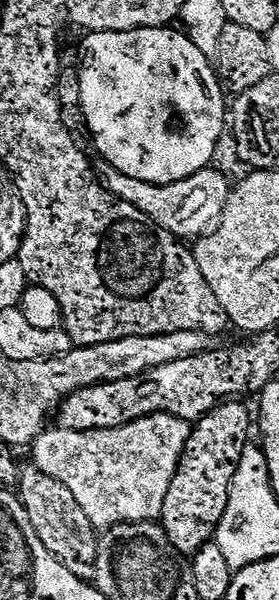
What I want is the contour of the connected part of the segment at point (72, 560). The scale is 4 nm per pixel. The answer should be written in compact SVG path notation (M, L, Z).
M34 462L22 465L17 495L29 514L29 522L33 522L33 527L37 530L37 538L45 542L45 550L49 550L49 554L53 554L57 562L77 574L77 578L94 581L99 536L85 510L77 506L77 498L73 498L64 484L57 482L57 478L49 478L49 474L42 472Z

